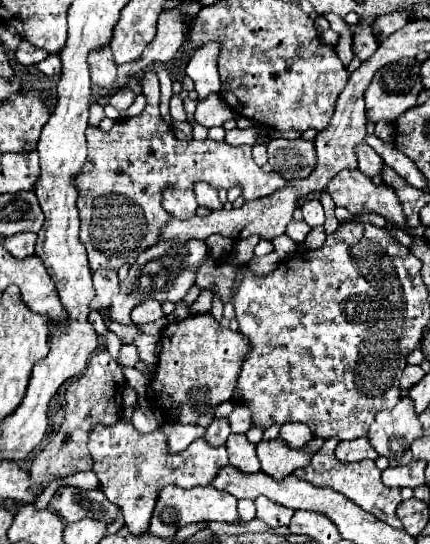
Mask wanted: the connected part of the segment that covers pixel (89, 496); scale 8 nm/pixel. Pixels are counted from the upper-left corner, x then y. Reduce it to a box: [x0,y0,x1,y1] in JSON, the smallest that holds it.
[49,486,119,526]

